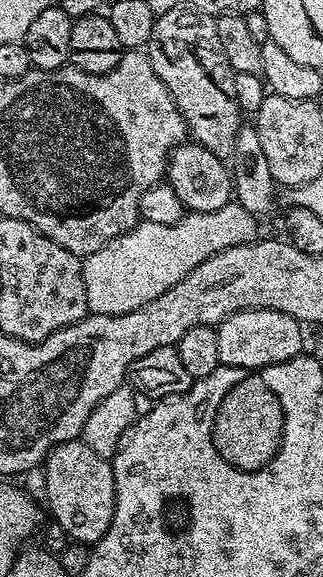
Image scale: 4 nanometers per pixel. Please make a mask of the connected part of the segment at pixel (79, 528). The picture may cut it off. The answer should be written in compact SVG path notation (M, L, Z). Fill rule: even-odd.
M84 438L60 443L50 451L43 464L45 499L52 522L69 534L74 543L92 545L107 533L115 513L115 481L113 465L106 456L95 453ZM49 502L49 507L48 503Z

